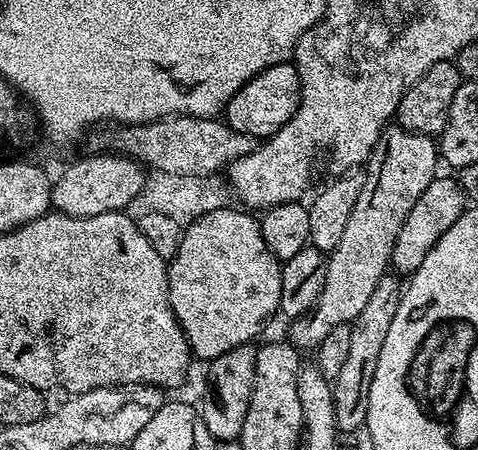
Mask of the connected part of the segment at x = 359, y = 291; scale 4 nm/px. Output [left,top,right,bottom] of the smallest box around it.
[289,127,440,350]

